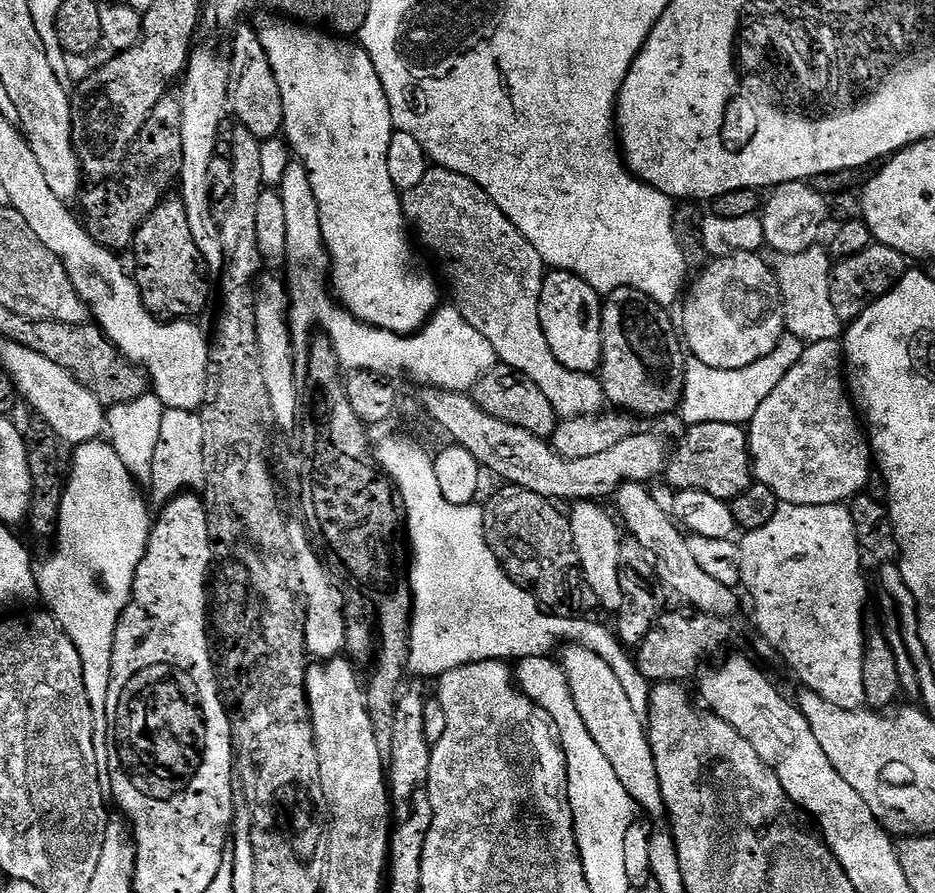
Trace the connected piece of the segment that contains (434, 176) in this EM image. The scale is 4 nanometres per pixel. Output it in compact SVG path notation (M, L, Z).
M439 166L429 167L426 178L414 186L414 190L403 193L402 203L404 205L404 219L420 235L420 240L426 247L432 248L448 284L452 287L454 306L494 346L496 358L499 363L508 364L515 372L520 372L542 394L546 394L550 406L554 406L557 417L565 420L576 419L579 416L599 416L605 411L606 401L604 391L600 385L599 375L586 372L575 372L566 370L558 358L550 350L546 342L546 334L542 330L540 321L540 295L542 294L542 282L546 275L544 260L522 238L520 231L494 206L494 202L484 193L474 181L458 174L454 170L446 170Z

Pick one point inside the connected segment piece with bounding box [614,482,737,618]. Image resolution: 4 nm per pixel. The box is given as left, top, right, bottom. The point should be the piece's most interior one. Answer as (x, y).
(650, 523)

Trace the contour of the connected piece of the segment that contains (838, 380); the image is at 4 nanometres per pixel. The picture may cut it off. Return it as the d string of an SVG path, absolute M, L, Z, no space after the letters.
M823 340L807 345L802 358L790 366L790 374L786 374L786 378L782 378L782 382L778 382L771 392L770 398L758 406L758 414L754 414L746 431L755 483L770 486L781 504L844 504L865 491L868 476L874 471L870 441L846 387L846 357L840 340Z

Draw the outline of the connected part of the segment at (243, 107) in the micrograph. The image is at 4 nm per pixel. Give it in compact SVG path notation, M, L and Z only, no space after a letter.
M241 23L235 29L236 37L232 40L232 46L235 49L234 56L230 58L230 108L236 116L239 123L246 129L250 130L250 134L254 134L259 140L266 141L281 135L284 126L284 107L282 106L282 94L278 82L274 78L274 70L270 66L270 58L266 58L266 50L262 50L262 42L258 38L255 27L251 23Z

